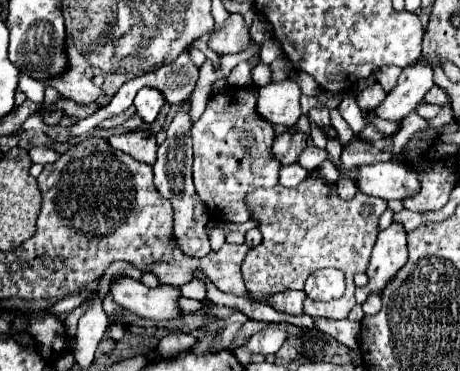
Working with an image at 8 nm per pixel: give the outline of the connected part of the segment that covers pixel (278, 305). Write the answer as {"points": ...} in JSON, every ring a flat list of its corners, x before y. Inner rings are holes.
{"points":[[282,291,276,295,266,297,266,303,274,307,278,313,284,313,288,317,304,317,302,303,304,303,304,291]]}

